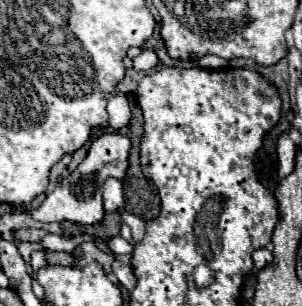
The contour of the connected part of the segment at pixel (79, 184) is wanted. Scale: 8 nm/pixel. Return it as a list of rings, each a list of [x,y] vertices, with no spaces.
[[[104,130],[100,136],[96,136],[90,144],[88,156],[84,162],[68,176],[64,178],[48,196],[46,200],[32,210],[32,218],[40,222],[76,222],[76,224],[96,224],[104,216],[102,208],[102,192],[100,186],[110,176],[124,176],[128,170],[128,154],[130,154],[130,138],[116,132],[116,130]]]

